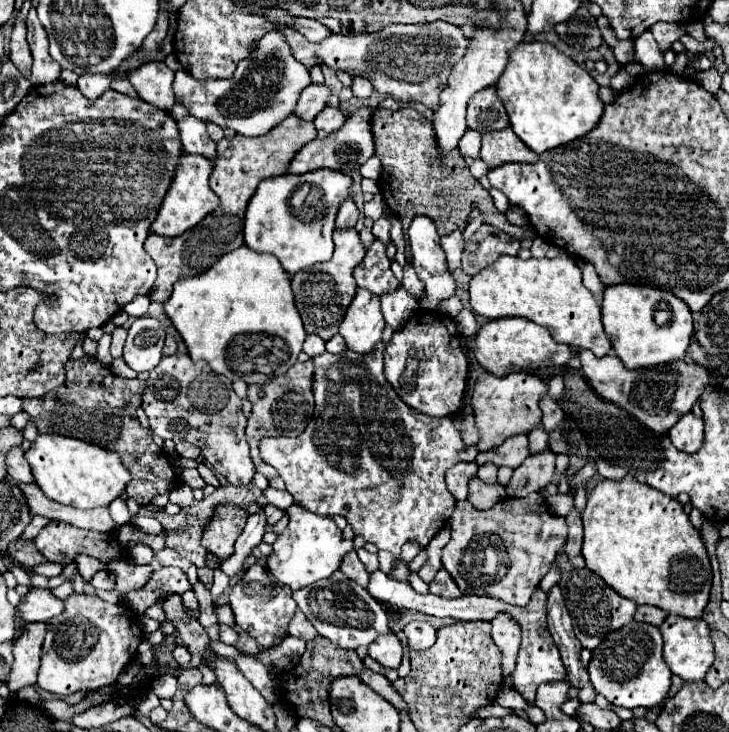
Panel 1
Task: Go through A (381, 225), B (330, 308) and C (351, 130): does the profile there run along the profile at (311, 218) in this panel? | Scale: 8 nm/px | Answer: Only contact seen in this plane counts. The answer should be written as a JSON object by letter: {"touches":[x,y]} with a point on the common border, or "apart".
{"A":"apart","B":{"touches":[323,261]},"C":{"touches":[317,169]}}

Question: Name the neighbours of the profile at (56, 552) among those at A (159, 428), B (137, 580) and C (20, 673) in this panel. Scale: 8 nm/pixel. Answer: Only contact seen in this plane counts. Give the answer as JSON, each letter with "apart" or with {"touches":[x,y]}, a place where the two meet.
{"A":"apart","B":{"touches":[118,560]},"C":"apart"}

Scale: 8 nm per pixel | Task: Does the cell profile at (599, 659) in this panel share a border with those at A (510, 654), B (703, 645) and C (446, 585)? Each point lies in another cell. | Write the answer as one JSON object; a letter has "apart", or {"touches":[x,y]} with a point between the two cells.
{"A":"apart","B":{"touches":[662,652]},"C":"apart"}

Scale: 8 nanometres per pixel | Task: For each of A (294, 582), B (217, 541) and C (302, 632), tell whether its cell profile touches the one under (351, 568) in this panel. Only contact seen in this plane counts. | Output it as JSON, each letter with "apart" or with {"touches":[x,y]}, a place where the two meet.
{"A":{"touches":[343,559]},"B":"apart","C":"apart"}

